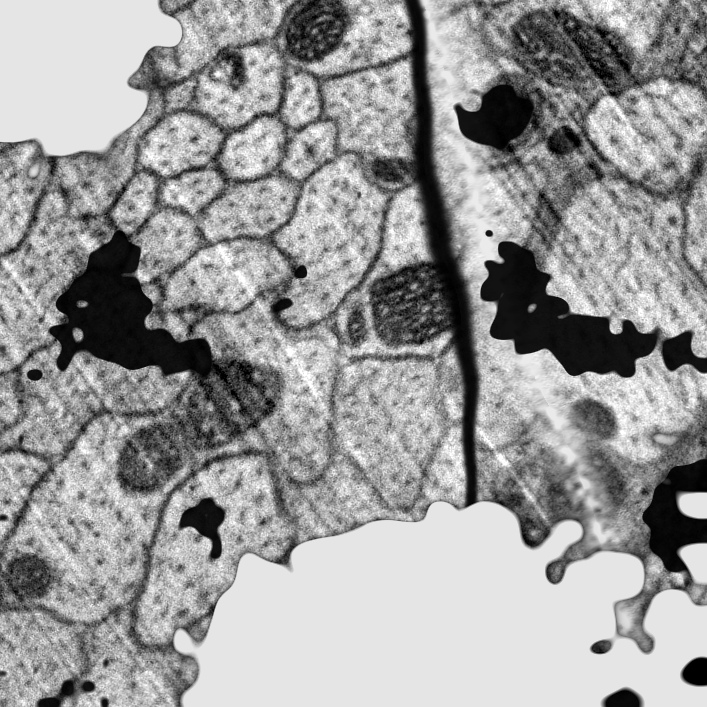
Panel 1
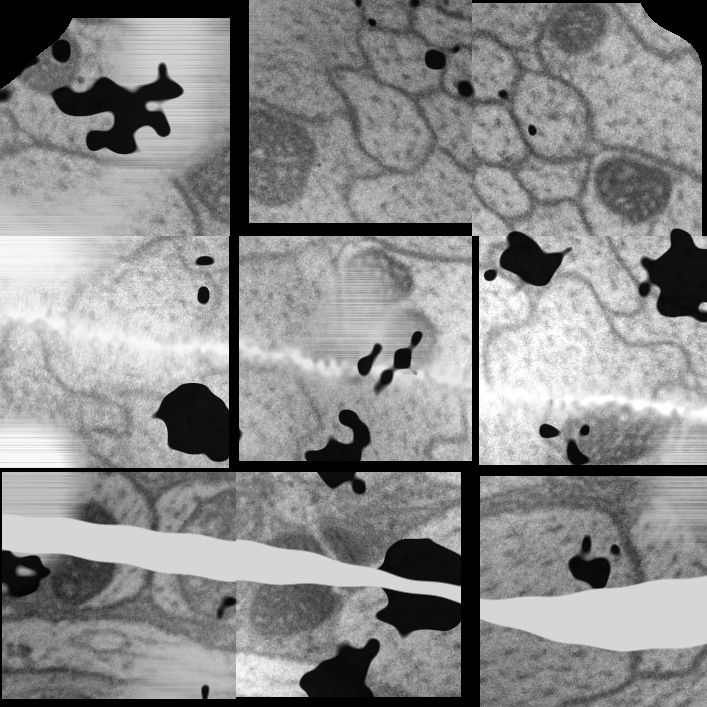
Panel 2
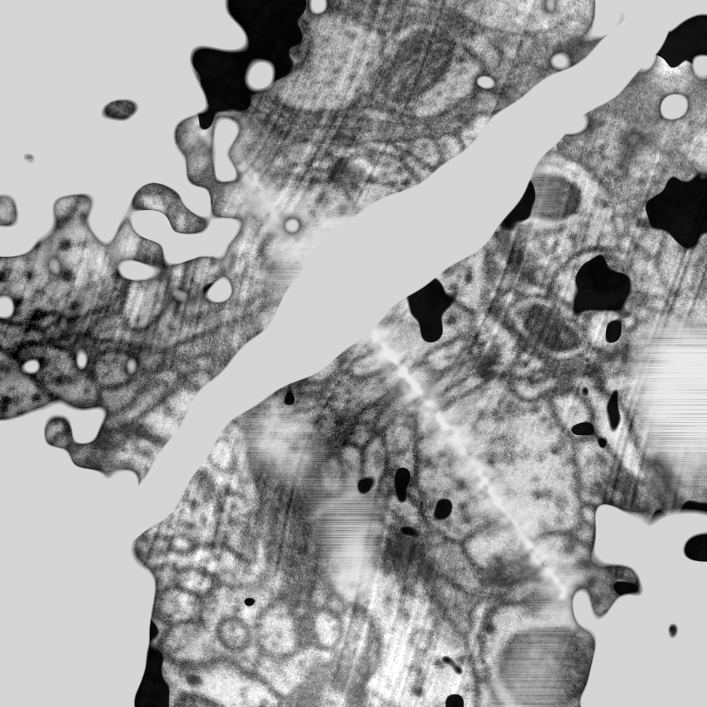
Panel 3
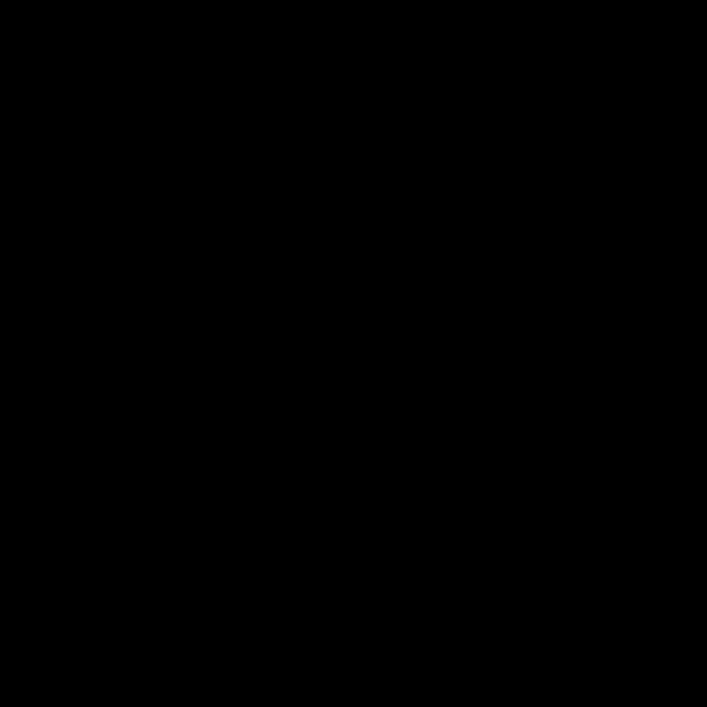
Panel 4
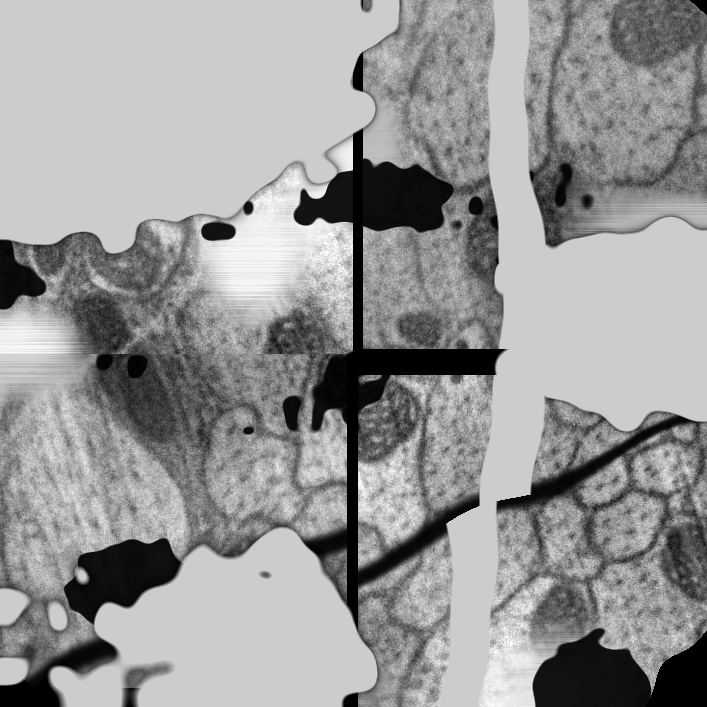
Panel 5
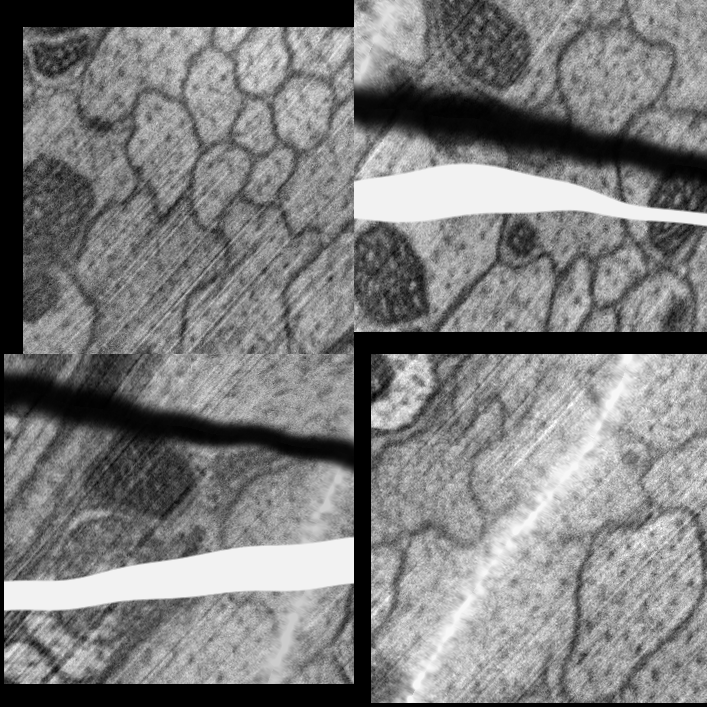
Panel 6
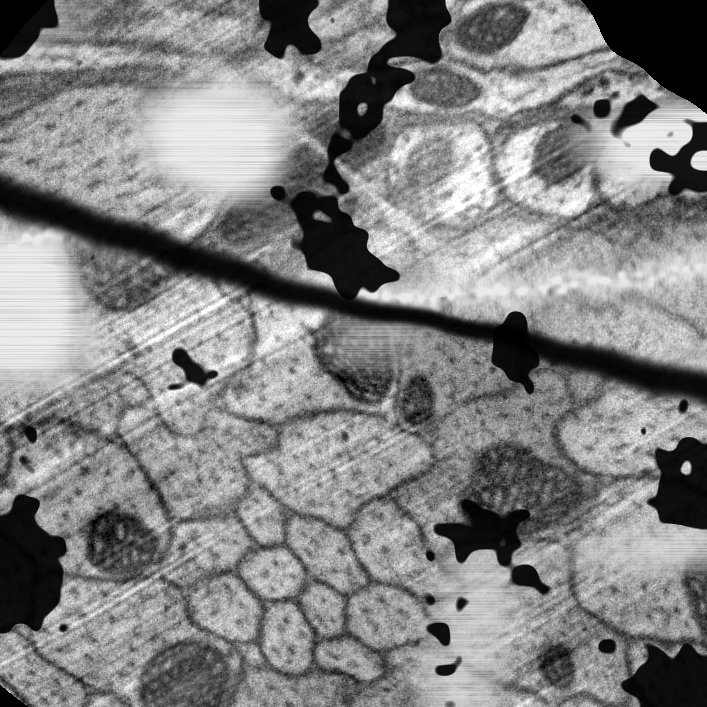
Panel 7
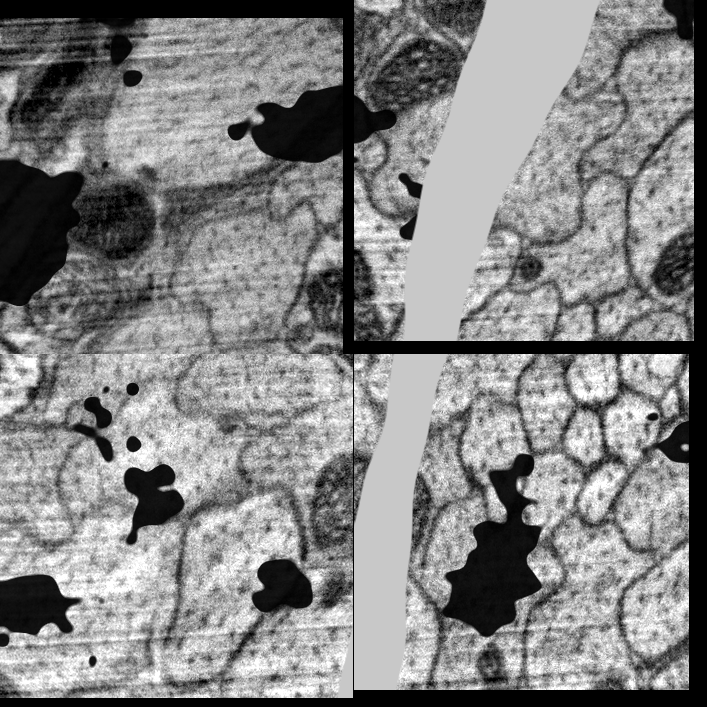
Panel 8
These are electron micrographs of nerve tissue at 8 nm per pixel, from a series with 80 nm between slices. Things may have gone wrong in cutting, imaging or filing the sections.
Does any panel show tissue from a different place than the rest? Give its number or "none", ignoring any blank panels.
3

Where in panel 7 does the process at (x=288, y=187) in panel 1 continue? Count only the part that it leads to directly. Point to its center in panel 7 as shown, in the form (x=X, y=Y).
(x=327, y=555)

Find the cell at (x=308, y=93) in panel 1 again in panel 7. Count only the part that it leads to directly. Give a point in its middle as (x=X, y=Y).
(x=198, y=549)

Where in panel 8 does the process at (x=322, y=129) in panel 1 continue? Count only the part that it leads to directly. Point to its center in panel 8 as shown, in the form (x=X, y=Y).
(x=577, y=327)

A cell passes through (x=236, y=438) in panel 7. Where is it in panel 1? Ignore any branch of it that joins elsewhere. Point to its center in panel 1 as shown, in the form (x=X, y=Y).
(x=369, y=107)

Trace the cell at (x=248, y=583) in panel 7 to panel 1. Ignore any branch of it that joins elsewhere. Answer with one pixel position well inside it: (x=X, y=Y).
(x=251, y=151)

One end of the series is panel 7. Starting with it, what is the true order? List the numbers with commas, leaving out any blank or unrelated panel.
7, 5, 2, 8, 6, 1

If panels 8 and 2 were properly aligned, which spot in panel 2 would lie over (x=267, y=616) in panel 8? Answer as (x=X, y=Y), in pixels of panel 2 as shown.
(x=114, y=163)

